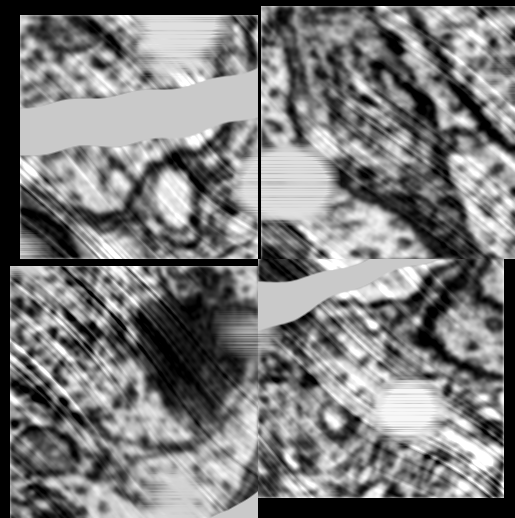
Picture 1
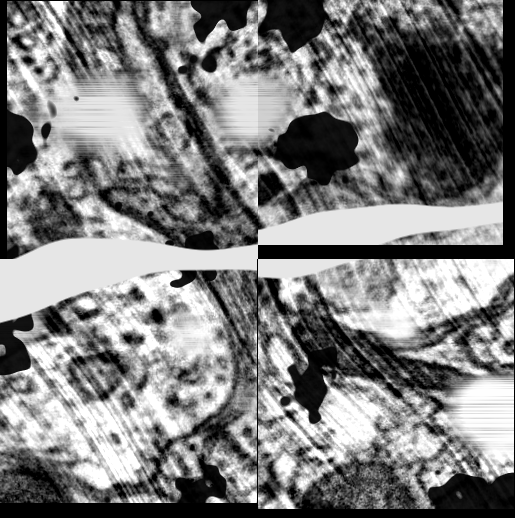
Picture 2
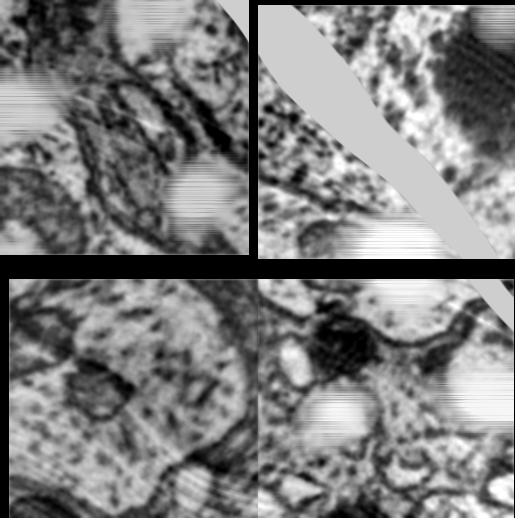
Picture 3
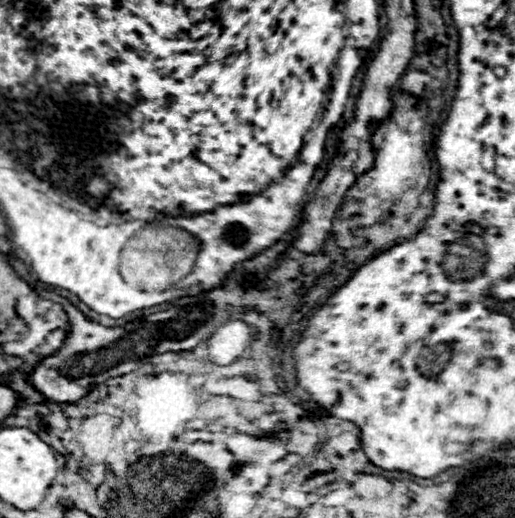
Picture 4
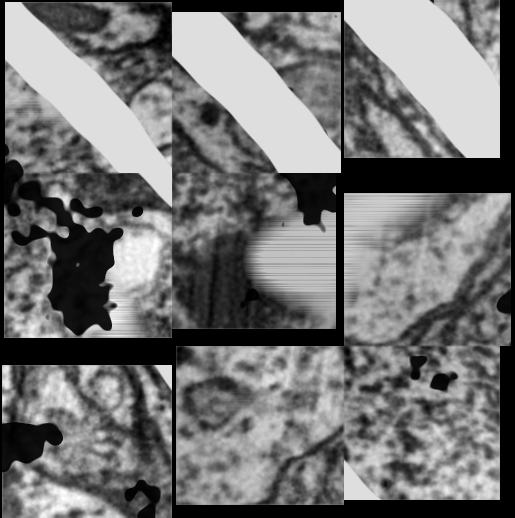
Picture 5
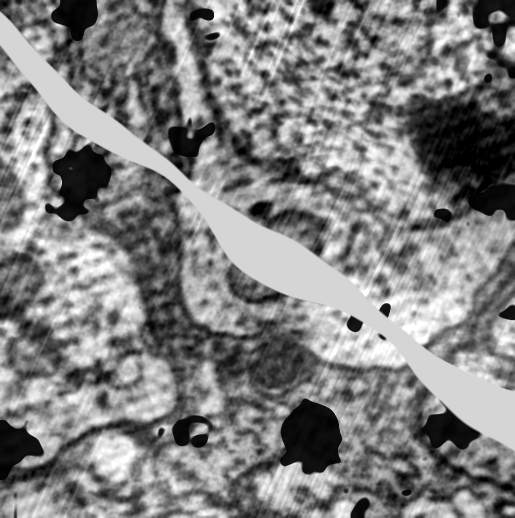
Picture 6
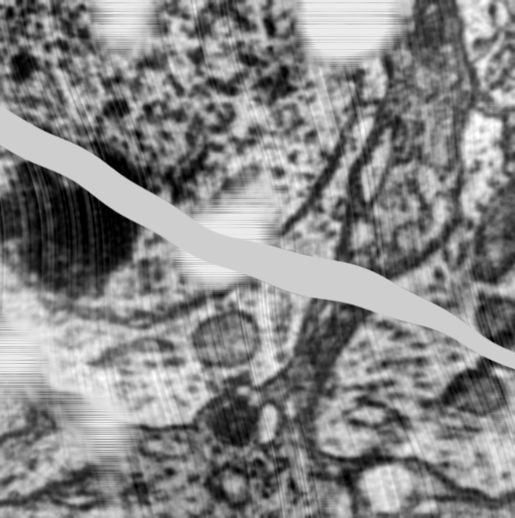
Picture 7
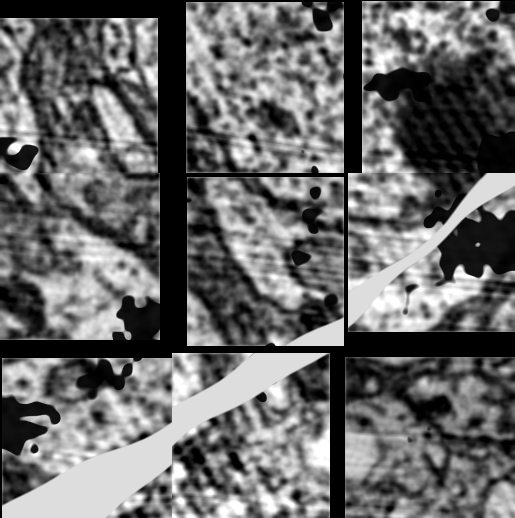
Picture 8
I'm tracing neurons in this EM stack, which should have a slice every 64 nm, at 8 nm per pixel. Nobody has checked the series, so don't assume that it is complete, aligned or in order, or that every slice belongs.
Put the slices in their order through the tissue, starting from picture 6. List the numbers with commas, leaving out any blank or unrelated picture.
6, 1, 7, 3, 8, 5, 2, 4

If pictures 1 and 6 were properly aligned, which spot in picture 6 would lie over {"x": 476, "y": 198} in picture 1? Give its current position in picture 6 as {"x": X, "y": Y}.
{"x": 198, "y": 246}

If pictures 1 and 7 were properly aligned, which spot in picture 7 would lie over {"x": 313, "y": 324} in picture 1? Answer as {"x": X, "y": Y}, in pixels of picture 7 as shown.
{"x": 218, "y": 439}

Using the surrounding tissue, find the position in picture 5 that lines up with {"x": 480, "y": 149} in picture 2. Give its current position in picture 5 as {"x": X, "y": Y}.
{"x": 278, "y": 317}

